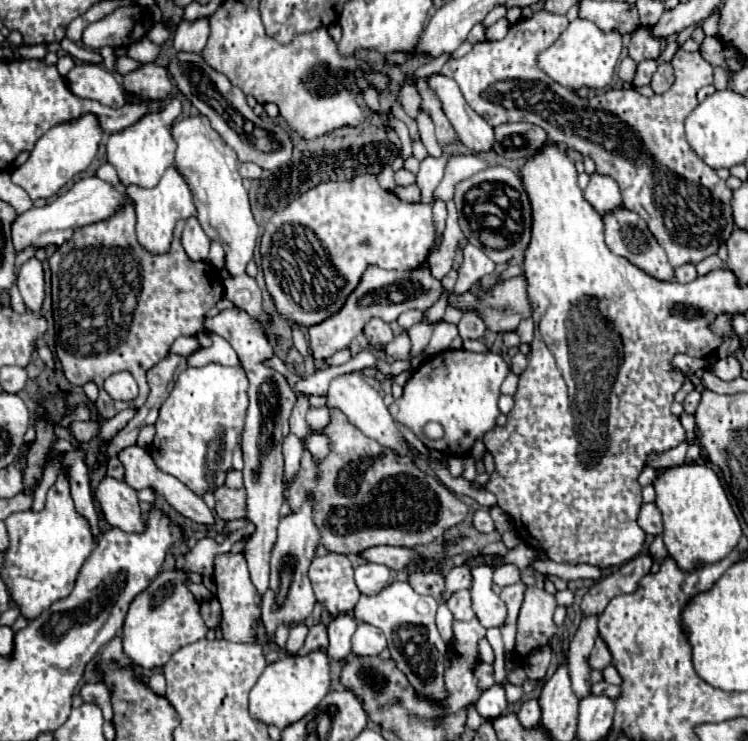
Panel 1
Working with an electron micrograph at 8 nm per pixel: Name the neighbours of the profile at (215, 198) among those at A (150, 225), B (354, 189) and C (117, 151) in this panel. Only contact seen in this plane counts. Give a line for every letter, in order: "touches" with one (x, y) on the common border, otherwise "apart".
A: touches (188, 188)
B: touches (258, 240)
C: touches (173, 139)

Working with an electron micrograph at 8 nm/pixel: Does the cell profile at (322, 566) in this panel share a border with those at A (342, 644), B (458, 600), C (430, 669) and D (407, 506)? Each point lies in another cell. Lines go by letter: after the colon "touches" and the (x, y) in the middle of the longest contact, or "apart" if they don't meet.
A: touches (341, 613)
B: apart
C: touches (356, 604)
D: touches (336, 552)

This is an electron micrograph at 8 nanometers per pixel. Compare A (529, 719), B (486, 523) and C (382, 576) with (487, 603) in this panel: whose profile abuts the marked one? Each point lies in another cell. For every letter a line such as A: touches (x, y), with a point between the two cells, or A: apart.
A: apart
B: apart
C: apart

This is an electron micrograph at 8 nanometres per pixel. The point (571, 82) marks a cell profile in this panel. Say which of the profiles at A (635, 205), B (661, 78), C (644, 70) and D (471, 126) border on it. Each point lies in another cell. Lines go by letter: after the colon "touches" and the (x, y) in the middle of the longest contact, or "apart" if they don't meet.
A: touches (544, 71)
B: apart
C: apart
D: apart

